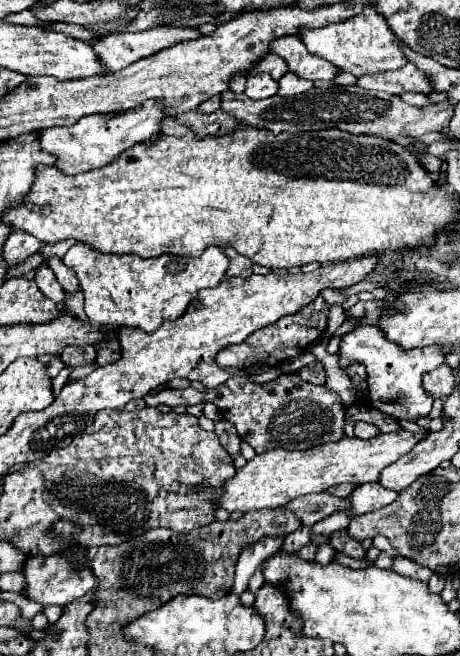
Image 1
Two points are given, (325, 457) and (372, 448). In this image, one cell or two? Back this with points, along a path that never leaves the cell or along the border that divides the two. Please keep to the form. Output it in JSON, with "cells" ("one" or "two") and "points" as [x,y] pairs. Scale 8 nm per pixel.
{"cells":"one","points":[[348,459]]}

